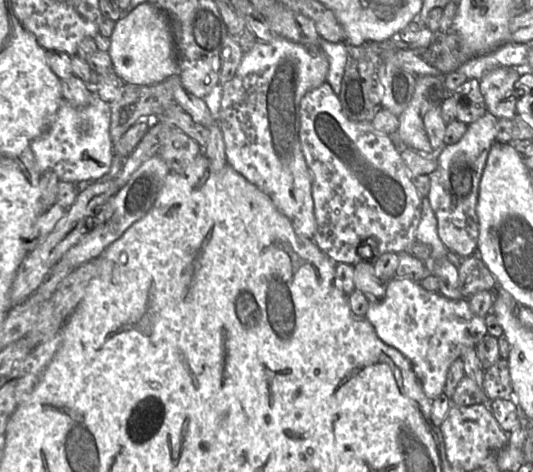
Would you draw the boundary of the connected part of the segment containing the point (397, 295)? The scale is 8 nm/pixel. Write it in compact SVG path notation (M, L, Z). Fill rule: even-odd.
M397 276L388 281L385 297L379 302L371 302L365 318L386 345L395 348L409 360L425 396L431 401L444 393L451 363L460 358L467 348L476 347L487 334L485 317L477 316L470 310L469 299L448 299L439 292L425 290L418 282Z

